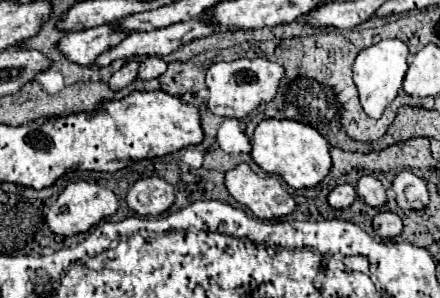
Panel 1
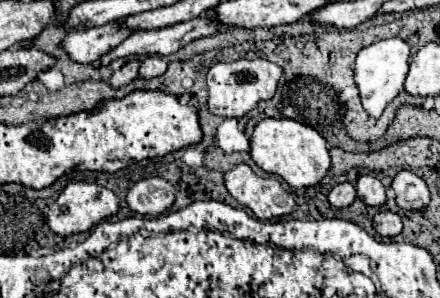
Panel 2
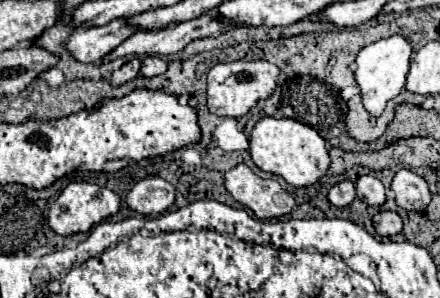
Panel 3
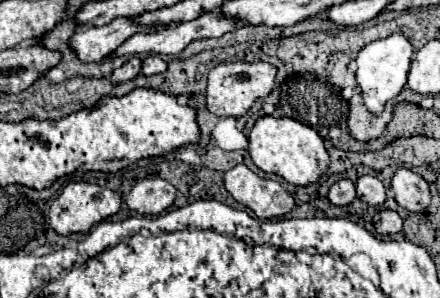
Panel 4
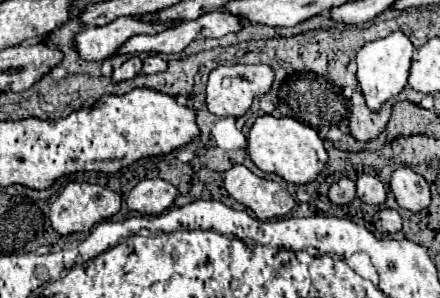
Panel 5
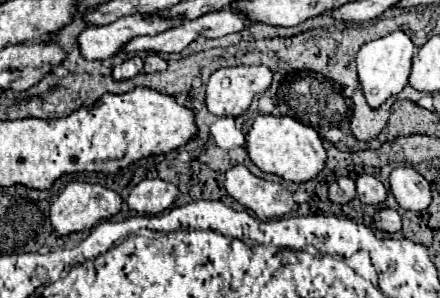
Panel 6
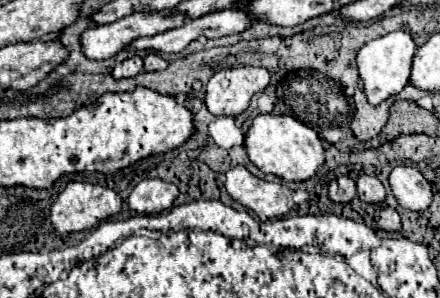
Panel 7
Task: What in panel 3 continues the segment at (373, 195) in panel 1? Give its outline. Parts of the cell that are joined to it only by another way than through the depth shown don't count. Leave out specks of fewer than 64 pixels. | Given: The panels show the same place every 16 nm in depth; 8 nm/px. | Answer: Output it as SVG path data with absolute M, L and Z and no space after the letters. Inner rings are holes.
M360 176L356 182L358 198L370 206L382 206L386 202L384 184L374 176Z

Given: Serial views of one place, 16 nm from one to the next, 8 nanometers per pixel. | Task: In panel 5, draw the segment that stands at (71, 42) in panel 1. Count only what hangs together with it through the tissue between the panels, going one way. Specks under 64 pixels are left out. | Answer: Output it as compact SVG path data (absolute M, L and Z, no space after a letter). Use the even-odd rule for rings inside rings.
M126 16L116 18L114 22L106 26L92 26L82 28L72 44L78 52L78 56L86 62L102 62L110 58L128 38L136 34L154 34L166 30L170 24L162 22L142 22L140 16Z

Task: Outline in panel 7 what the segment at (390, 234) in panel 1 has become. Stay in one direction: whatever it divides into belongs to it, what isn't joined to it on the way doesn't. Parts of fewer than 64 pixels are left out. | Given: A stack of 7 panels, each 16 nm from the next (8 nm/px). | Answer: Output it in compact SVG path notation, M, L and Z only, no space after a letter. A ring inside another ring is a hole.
M380 208L380 210L376 210L374 222L376 222L376 228L386 230L386 232L398 232L402 228L400 216L398 216L398 212L394 208Z

